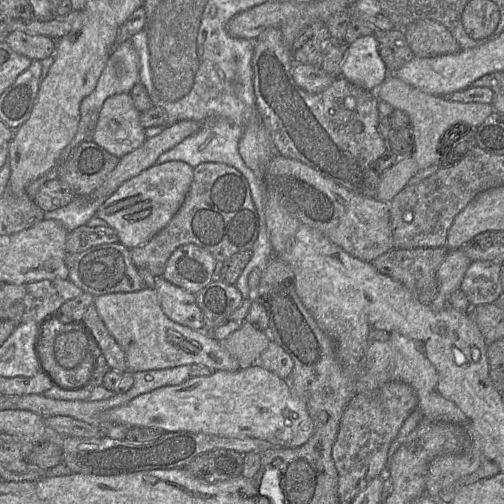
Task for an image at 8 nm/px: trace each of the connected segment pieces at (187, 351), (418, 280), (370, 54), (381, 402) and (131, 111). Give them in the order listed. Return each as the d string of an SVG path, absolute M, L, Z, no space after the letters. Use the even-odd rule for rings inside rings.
M153 288L96 296L94 305L109 333L124 351L130 372L193 364L205 365L213 371L237 371L241 368L238 360L227 351L221 341L203 330L193 330L170 320L162 311Z
M446 247L391 249L374 259L371 264L381 274L405 286L423 305L430 305L438 294L437 270L448 254Z
M374 35L359 37L349 44L341 65L342 77L367 90L375 91L388 74Z
M400 381L355 394L342 414L332 458L338 472L339 500L351 502L375 477L386 471L388 452L405 420L418 409L414 389Z
M129 93L106 99L98 113L91 139L109 153L122 158L148 138Z

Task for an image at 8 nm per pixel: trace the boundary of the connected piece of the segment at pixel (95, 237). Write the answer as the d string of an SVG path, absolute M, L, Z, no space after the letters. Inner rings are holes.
M83 225L68 233L66 251L67 253L80 253L94 246L117 242L119 242L119 236L112 227Z

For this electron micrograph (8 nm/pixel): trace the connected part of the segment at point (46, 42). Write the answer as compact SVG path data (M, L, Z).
M15 31L4 37L16 53L24 55L31 60L43 60L53 56L56 50L56 40L42 35L29 35Z

